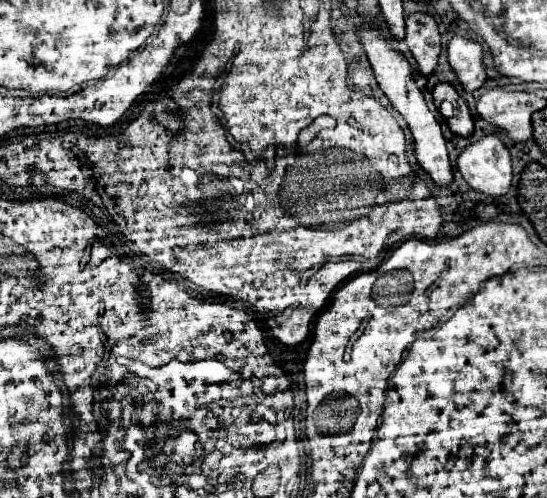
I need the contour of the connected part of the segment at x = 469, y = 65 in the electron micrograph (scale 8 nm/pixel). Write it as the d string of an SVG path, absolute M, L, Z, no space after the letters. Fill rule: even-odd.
M455 34L447 46L449 64L457 72L459 82L465 90L477 90L487 80L483 64L483 48L479 42Z

